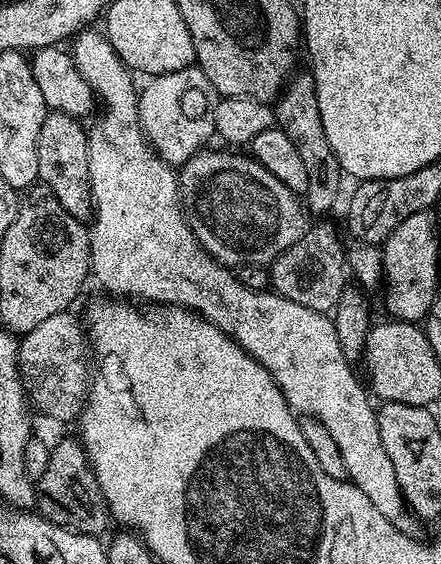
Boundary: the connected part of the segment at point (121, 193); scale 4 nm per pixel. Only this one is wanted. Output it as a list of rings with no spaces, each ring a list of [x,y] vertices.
[[[92,27],[76,34],[70,45],[70,54],[76,70],[92,88],[98,102],[98,113],[100,109],[100,118],[93,125],[87,126],[88,166],[94,206],[94,220],[90,225],[91,276],[97,277],[102,288],[109,289],[112,292],[109,294],[120,299],[152,301],[148,303],[178,305],[181,309],[191,309],[237,341],[278,383],[293,413],[308,413],[304,415],[311,415],[323,423],[338,447],[342,463],[346,463],[347,480],[356,485],[358,491],[362,491],[362,495],[366,495],[366,499],[374,503],[374,507],[378,507],[378,515],[382,515],[400,532],[415,534],[416,521],[411,517],[413,514],[409,506],[404,504],[404,496],[394,475],[394,465],[390,463],[390,457],[382,447],[382,437],[378,435],[377,410],[374,405],[372,409],[373,398],[364,385],[360,386],[360,381],[352,370],[355,369],[353,362],[346,359],[338,343],[333,318],[304,307],[301,303],[292,302],[275,291],[248,289],[236,278],[235,272],[229,266],[215,261],[204,250],[184,217],[177,170],[152,150],[140,129],[140,116],[136,106],[138,85],[132,82],[133,74],[128,66],[120,60],[107,36],[103,32],[95,33]]]

